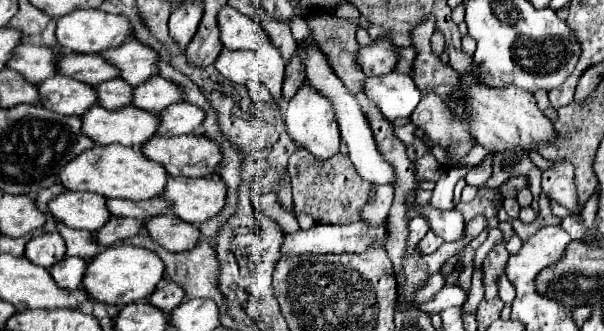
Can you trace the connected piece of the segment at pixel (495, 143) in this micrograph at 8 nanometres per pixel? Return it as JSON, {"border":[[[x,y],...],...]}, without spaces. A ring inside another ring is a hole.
{"border":[[[426,16],[412,30],[412,48],[416,52],[416,60],[414,60],[414,68],[412,68],[410,78],[414,80],[416,88],[422,94],[428,94],[428,92],[438,94],[448,104],[448,108],[452,110],[454,116],[456,116],[456,110],[452,104],[462,102],[464,112],[460,118],[468,124],[470,136],[492,152],[502,152],[506,148],[516,148],[516,146],[528,150],[530,144],[538,144],[538,142],[556,138],[552,122],[542,114],[532,92],[524,92],[522,88],[516,88],[516,86],[490,88],[472,76],[460,76],[450,64],[444,64],[440,60],[440,56],[432,54],[430,36],[434,32],[434,26],[436,24],[434,24],[432,16]]]}

